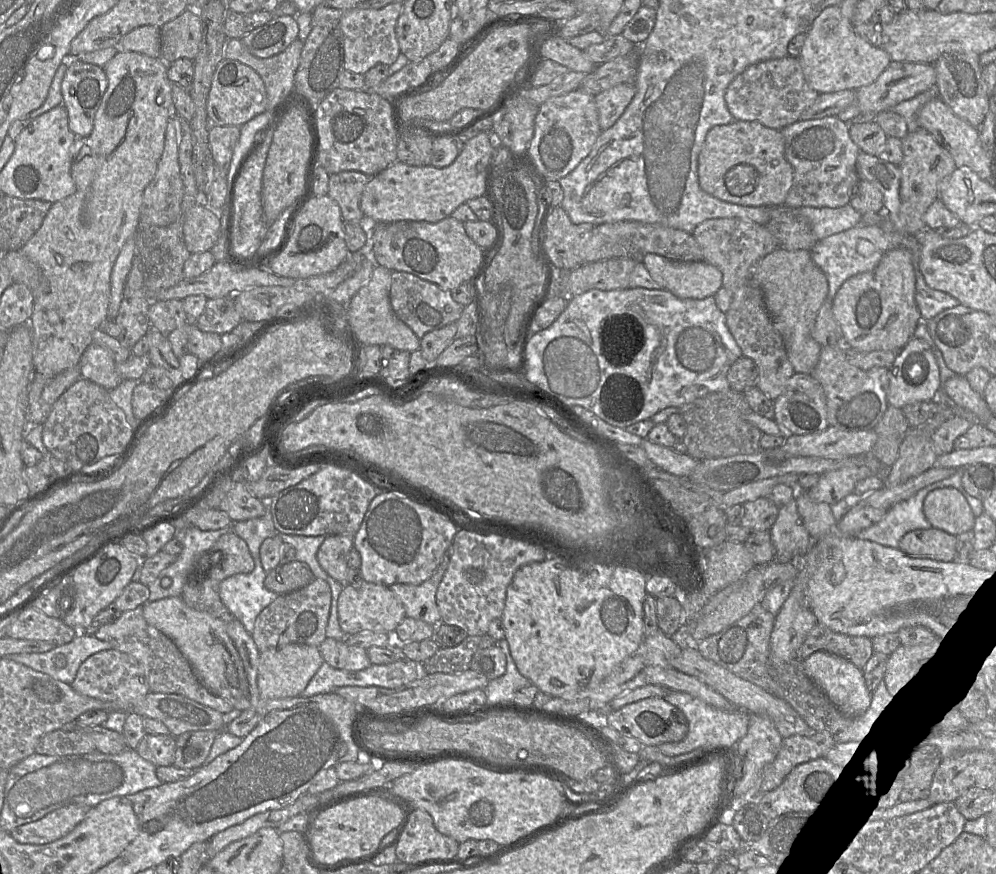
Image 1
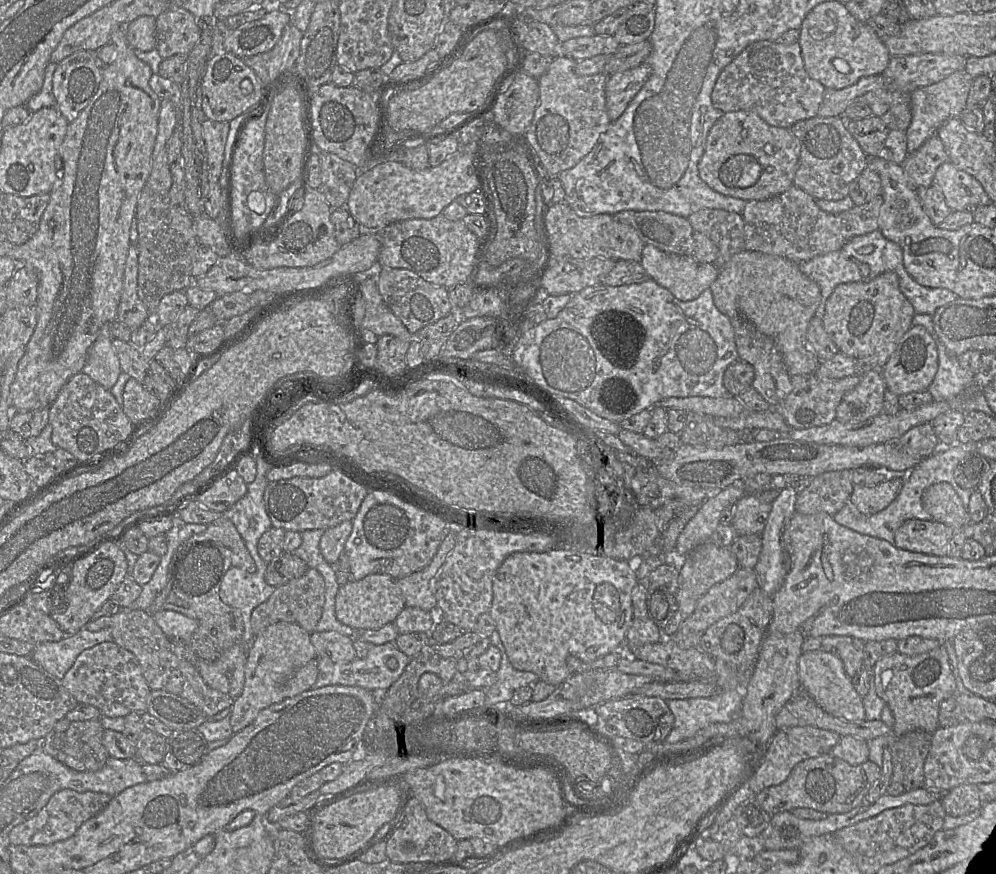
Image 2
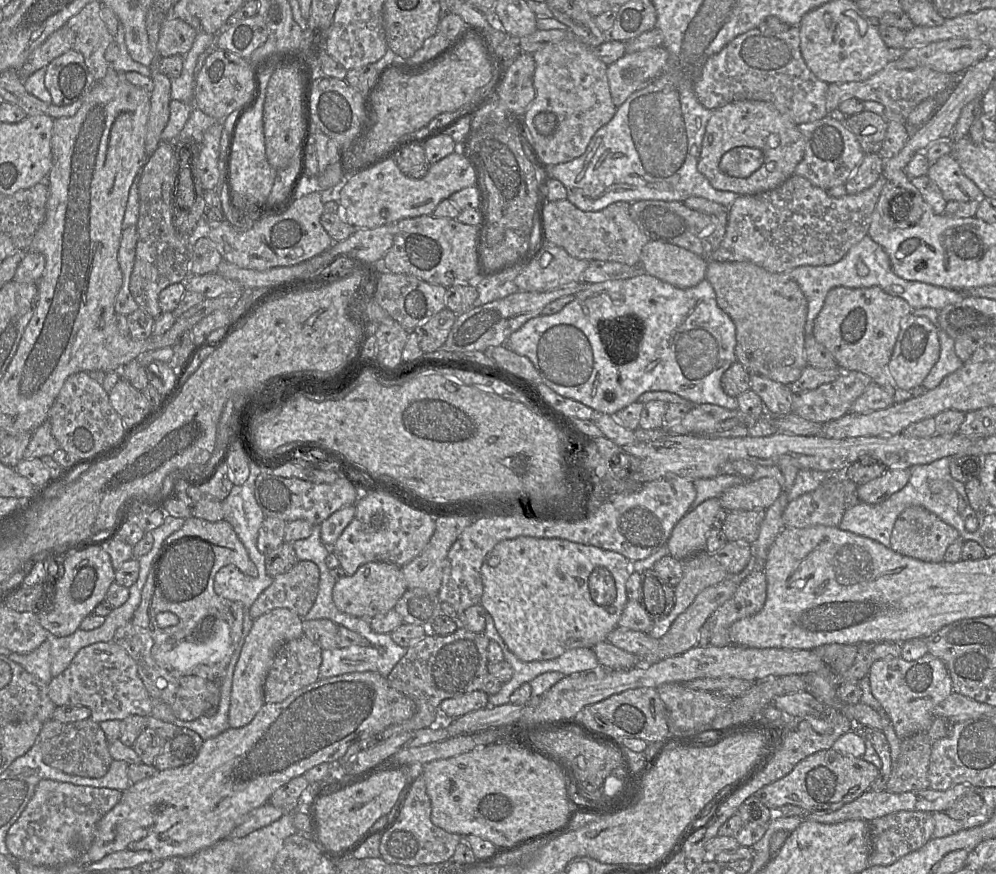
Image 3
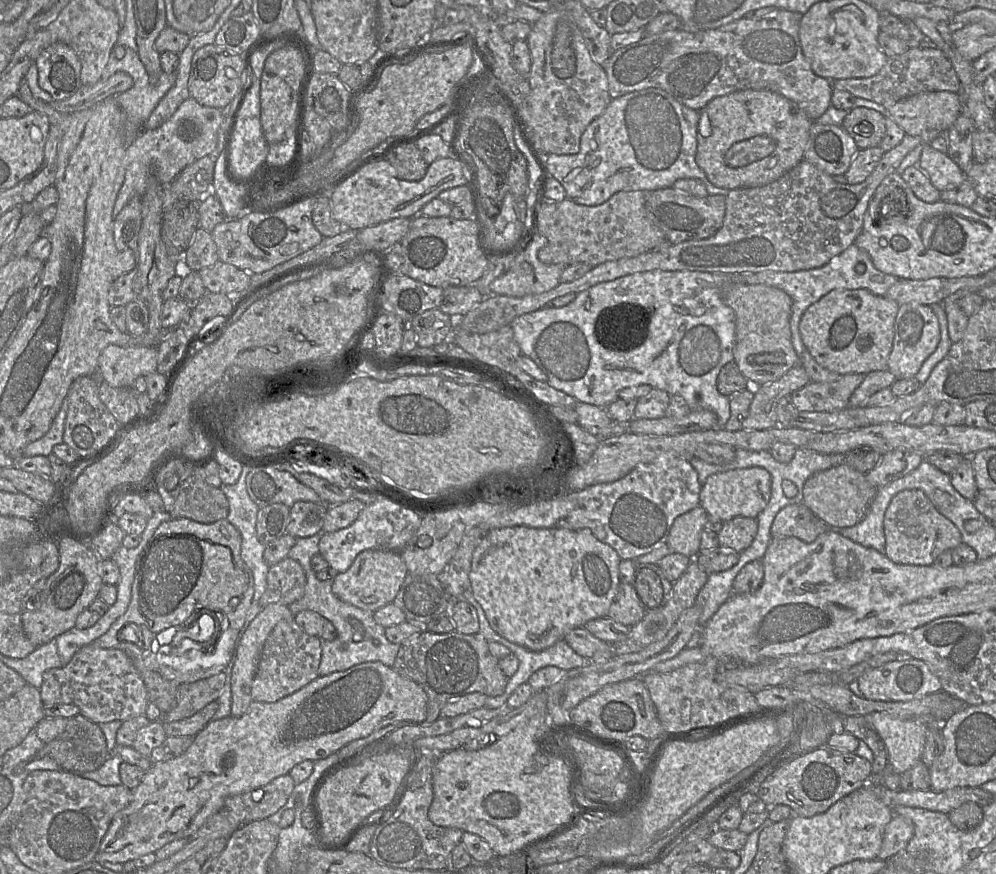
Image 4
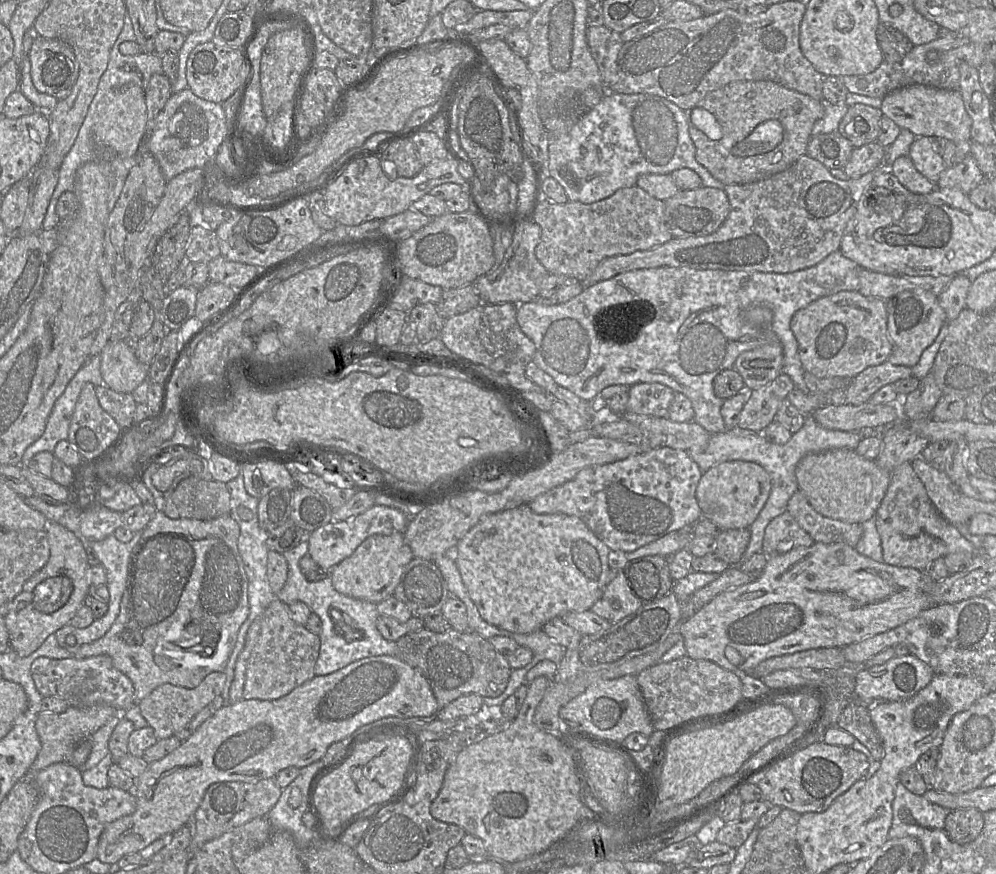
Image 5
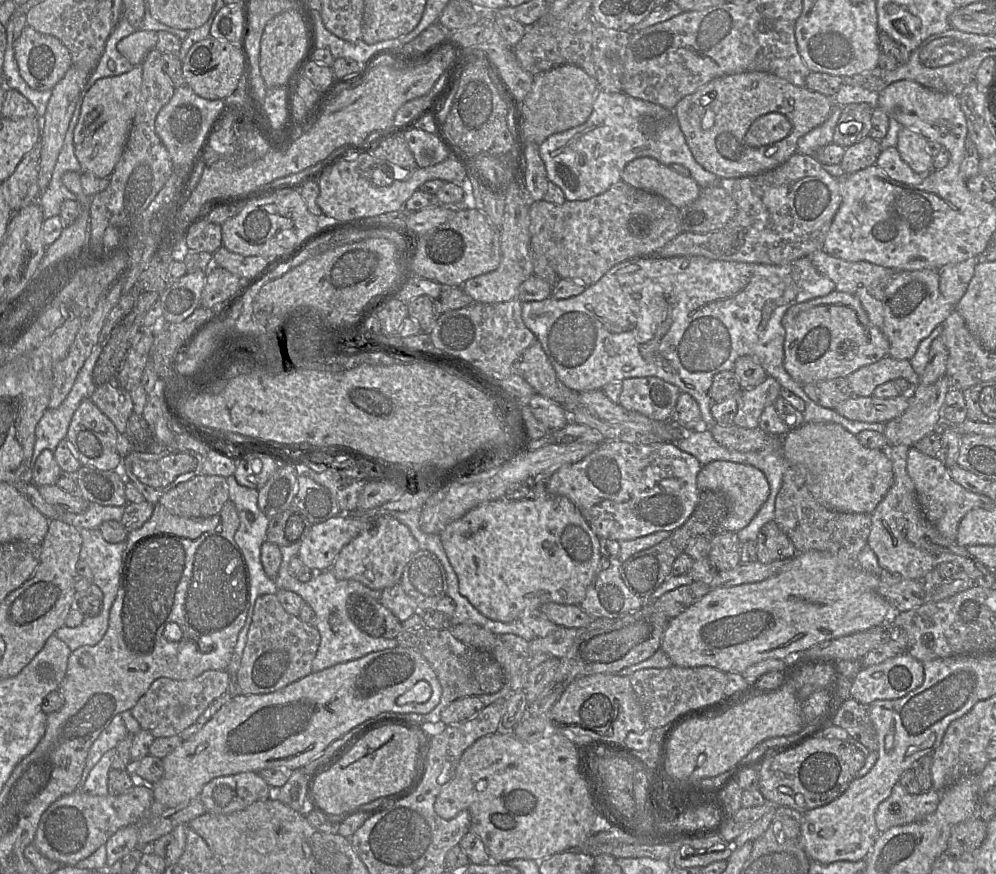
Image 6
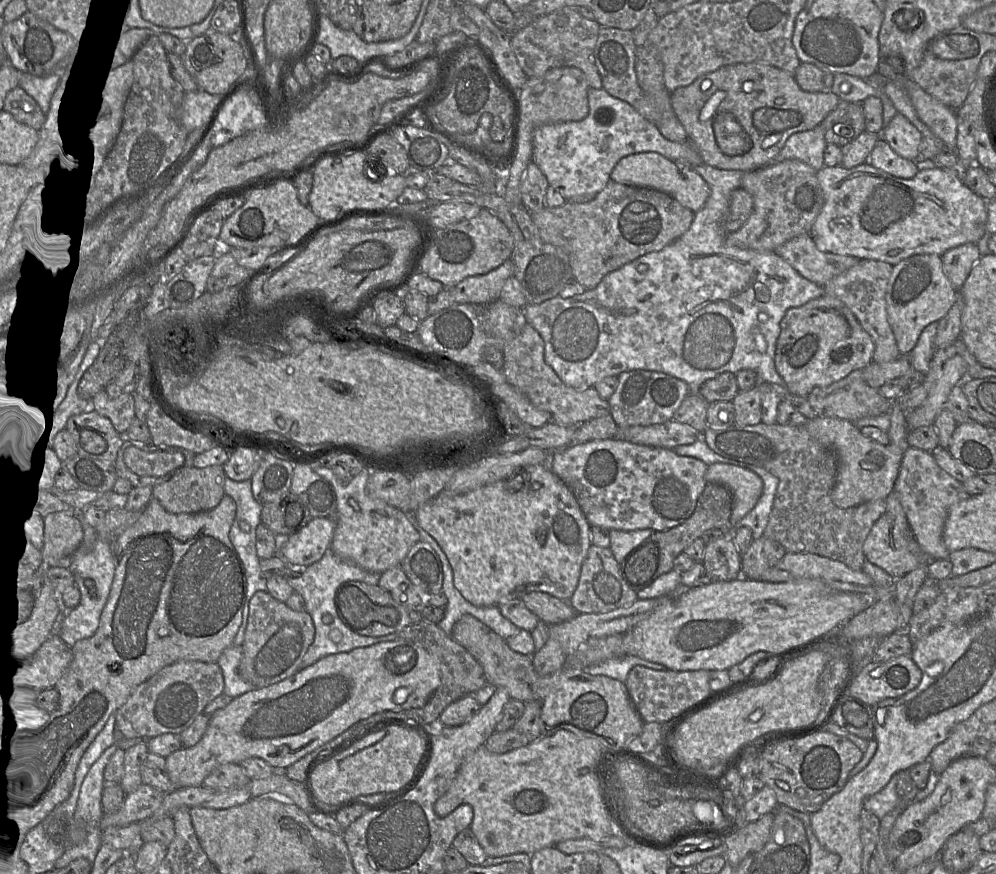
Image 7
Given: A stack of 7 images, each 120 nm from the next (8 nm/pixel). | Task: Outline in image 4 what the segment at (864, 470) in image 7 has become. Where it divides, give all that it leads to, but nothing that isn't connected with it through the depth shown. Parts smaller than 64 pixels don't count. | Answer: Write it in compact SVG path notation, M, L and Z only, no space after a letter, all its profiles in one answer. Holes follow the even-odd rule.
M841 463L807 479L803 488L803 504L830 528L851 527L866 516L877 491L878 488L867 481L865 474Z

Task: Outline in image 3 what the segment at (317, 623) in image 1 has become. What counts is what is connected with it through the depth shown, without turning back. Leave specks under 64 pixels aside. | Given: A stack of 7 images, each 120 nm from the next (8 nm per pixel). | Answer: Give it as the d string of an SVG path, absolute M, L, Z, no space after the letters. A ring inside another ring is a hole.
M298 561L290 570L273 578L271 585L265 589L250 607L253 620L276 609L287 608L300 617L304 617L313 606L318 594L320 571L312 561Z

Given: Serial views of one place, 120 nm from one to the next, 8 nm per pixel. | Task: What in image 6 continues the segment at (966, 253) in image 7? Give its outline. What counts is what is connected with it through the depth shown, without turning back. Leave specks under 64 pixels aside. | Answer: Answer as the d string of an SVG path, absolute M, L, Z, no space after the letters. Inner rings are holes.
M972 257L938 269L940 293L950 304L956 306L963 297L977 264L978 258Z

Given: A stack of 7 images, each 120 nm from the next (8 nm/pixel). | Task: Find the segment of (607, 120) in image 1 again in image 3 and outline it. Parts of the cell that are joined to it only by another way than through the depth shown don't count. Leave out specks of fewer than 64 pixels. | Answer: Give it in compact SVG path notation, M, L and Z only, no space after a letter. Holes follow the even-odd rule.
M663 46L626 53L607 67L607 78L614 105L620 107L635 91L651 84L663 72L668 52Z

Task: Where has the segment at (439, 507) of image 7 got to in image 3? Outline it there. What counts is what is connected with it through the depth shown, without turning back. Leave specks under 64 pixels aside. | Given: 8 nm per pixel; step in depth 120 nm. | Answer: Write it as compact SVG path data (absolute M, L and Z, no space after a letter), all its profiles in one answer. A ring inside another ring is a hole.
M520 536L515 539L500 541L485 556L480 569L483 584L480 604L491 615L495 628L505 645L519 660L523 662L552 660L570 649L592 648L595 644L606 641L607 635L618 626L618 620L628 601L625 584L633 572L632 562L613 551L558 538Z

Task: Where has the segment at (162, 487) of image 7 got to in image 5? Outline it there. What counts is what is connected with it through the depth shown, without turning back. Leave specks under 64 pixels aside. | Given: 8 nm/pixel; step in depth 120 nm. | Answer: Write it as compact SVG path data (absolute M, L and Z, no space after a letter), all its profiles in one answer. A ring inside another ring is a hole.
M190 475L179 482L166 500L163 513L171 519L198 520L229 514L230 494L226 483Z

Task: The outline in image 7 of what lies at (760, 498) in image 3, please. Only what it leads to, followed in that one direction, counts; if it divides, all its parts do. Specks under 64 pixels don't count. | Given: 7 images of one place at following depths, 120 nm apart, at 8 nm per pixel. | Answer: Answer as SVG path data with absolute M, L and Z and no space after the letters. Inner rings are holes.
M726 463L709 464L705 480L707 483L720 483L733 495L733 508L730 516L732 526L750 512L763 492L763 481L754 472Z

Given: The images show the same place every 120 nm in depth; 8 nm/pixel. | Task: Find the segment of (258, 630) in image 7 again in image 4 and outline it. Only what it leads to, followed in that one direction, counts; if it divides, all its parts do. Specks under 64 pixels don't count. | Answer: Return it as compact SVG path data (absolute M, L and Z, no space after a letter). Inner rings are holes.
M294 619L278 622L267 637L261 652L251 687L253 701L276 702L316 679L319 676L321 655L320 637L308 635Z

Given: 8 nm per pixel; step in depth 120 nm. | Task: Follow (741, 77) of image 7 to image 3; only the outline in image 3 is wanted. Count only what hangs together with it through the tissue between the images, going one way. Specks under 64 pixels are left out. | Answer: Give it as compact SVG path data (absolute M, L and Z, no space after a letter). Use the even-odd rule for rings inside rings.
M733 101L712 111L702 139L697 169L715 189L753 195L774 189L795 174L804 151L805 139L798 125L771 103Z

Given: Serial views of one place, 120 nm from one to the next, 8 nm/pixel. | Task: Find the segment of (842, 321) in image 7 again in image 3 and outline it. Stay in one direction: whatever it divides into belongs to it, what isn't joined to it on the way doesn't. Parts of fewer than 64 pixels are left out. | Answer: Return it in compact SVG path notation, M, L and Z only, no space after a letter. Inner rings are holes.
M878 286L834 287L827 293L815 318L812 334L832 354L843 372L862 372L893 396L897 387L887 372L887 365L900 330L900 323L912 310L907 301L889 295Z

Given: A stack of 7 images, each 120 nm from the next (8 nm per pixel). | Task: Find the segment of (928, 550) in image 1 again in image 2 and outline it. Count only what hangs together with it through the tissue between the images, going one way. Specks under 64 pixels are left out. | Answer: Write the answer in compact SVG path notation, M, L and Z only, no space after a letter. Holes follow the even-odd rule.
M909 519L897 529L894 546L909 552L944 557L948 556L949 543L955 531L933 520Z

